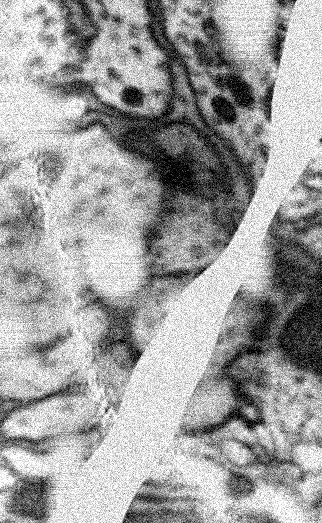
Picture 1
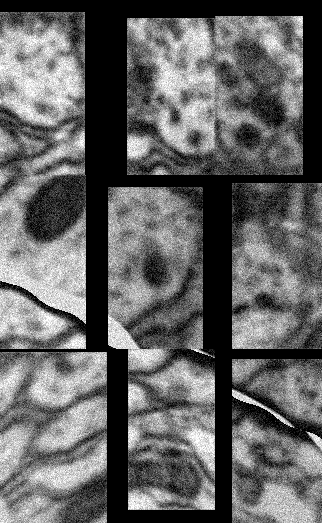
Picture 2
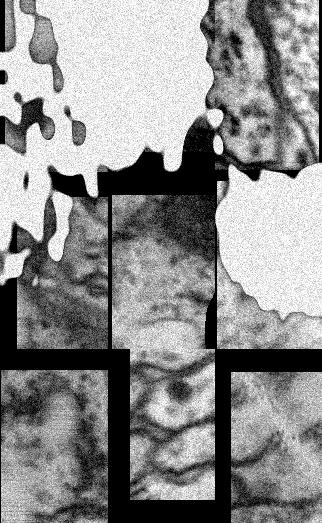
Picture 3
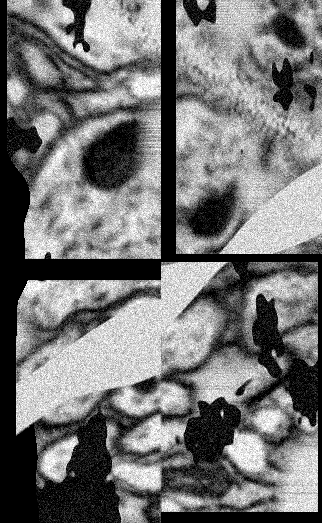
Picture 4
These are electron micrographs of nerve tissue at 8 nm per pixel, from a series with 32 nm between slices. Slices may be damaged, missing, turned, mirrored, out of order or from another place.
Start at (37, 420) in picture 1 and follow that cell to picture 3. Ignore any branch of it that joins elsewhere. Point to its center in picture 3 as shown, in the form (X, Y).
(210, 442)

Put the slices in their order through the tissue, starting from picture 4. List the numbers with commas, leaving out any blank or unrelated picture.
4, 3, 2, 1

